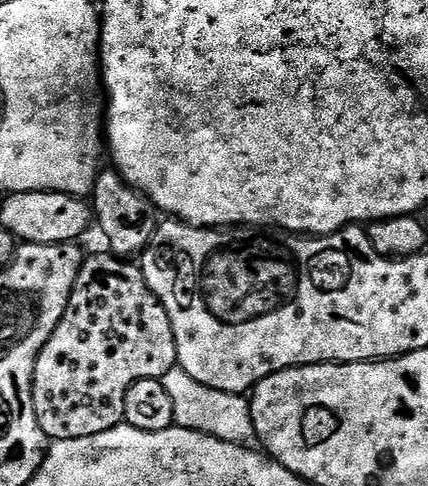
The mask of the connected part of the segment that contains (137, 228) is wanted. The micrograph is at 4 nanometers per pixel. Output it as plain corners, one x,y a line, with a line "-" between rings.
116,170
102,171
98,175
91,193
91,207
96,227
101,227
105,240
109,243
108,251
118,258
137,258
151,242
159,223
159,209
154,206
143,192
138,192
123,179

